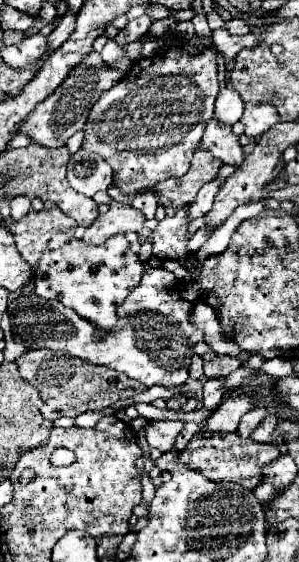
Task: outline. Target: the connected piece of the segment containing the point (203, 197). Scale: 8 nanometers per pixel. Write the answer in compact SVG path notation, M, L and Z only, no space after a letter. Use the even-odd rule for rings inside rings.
M223 166L221 172L219 172L219 176L217 176L217 180L207 182L207 184L199 190L195 202L193 202L193 204L189 206L189 210L187 210L187 218L189 218L189 220L201 218L201 216L205 216L205 214L211 210L213 198L215 198L215 194L217 194L219 186L223 184L223 180L225 180L227 176L231 176L231 172L235 172L235 166Z

